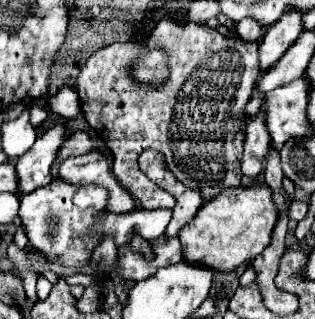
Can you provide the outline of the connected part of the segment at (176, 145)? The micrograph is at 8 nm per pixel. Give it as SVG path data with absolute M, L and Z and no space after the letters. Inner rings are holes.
M160 20L154 26L146 44L140 46L134 42L110 44L94 52L94 56L88 58L76 80L76 92L80 96L82 112L88 124L104 138L106 146L114 154L114 162L112 162L114 176L118 178L120 184L124 184L130 196L138 200L138 204L143 209L173 209L175 206L173 197L163 197L161 191L155 191L155 184L138 170L136 160L140 152L146 148L156 148L164 152L172 174L186 186L198 188L204 200L210 200L212 196L220 194L224 188L242 184L242 174L240 174L240 158L244 144L244 138L240 134L240 124L244 118L242 110L260 76L260 64L258 58L214 58L212 40L214 40L212 28L204 24L196 24L196 22L176 24L174 20ZM154 48L162 50L168 56L168 70L170 70L168 80L162 82L158 88L152 84L142 84L132 76L132 62Z

